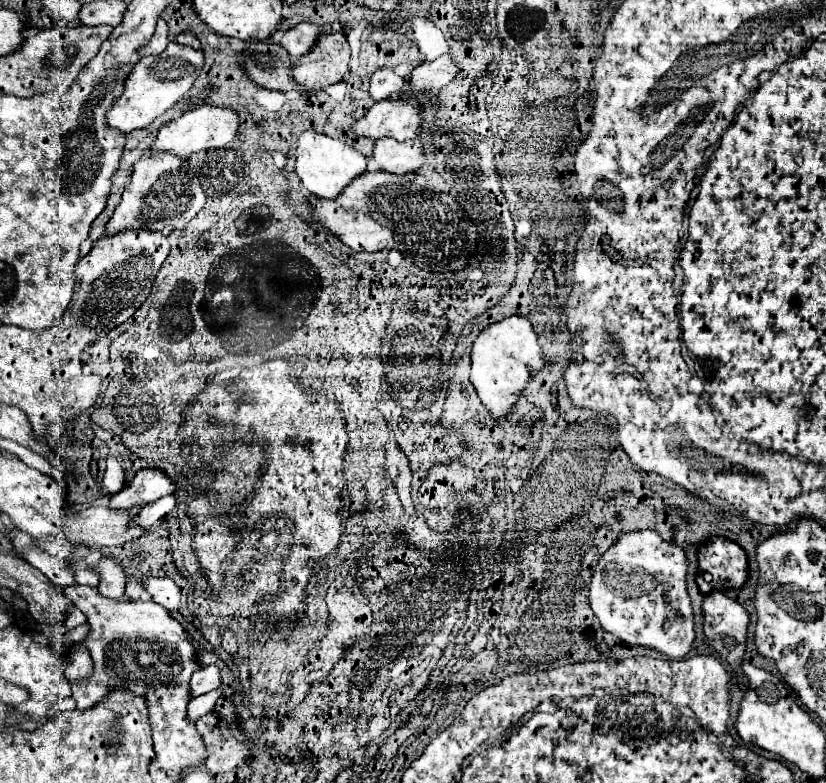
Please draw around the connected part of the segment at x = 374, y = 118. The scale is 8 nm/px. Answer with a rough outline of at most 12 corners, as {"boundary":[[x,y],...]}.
{"boundary":[[378,101],[354,123],[370,139],[412,139],[422,131],[420,103]]}

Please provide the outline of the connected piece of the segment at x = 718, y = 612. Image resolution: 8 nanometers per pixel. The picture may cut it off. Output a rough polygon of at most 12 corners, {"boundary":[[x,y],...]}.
{"boundary":[[706,595],[704,635],[742,683],[748,611]]}

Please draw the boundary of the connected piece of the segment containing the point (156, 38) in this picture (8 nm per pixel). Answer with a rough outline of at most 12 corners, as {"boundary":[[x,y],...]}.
{"boundary":[[158,19],[150,43],[140,55],[158,55],[166,49],[168,25]]}

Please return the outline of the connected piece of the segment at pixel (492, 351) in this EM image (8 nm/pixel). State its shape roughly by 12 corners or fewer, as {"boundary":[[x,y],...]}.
{"boundary":[[526,317],[486,327],[470,381],[506,421],[544,355]]}

